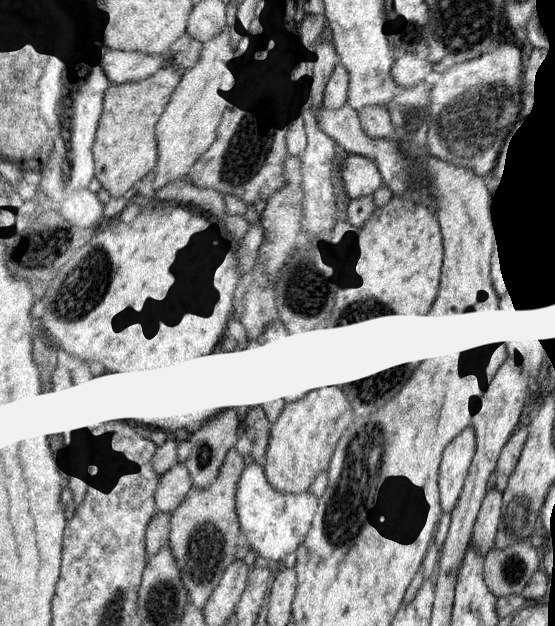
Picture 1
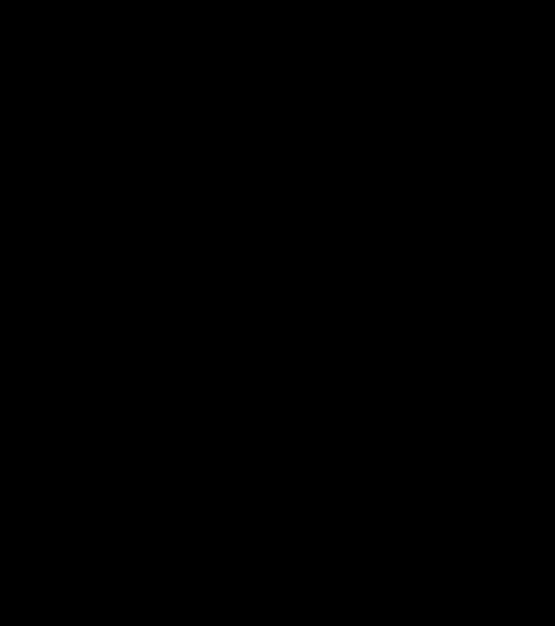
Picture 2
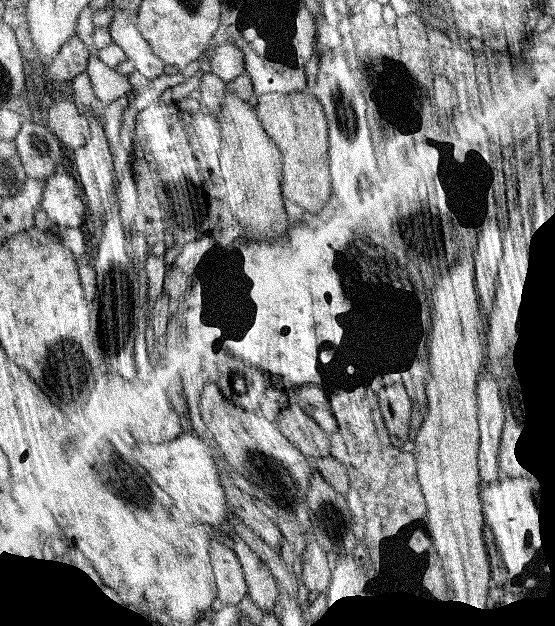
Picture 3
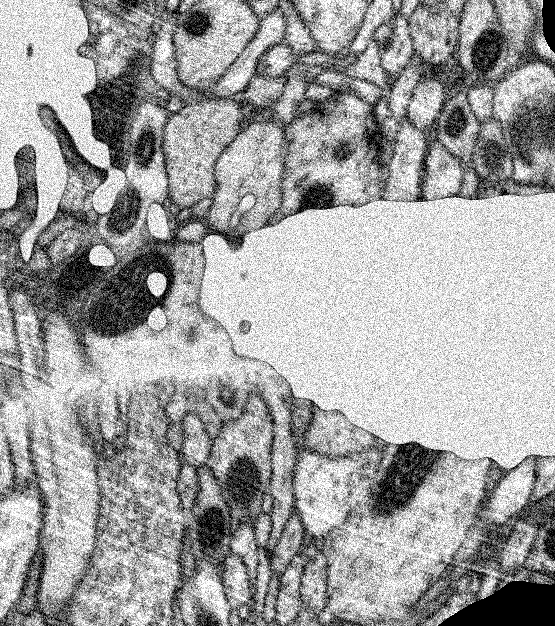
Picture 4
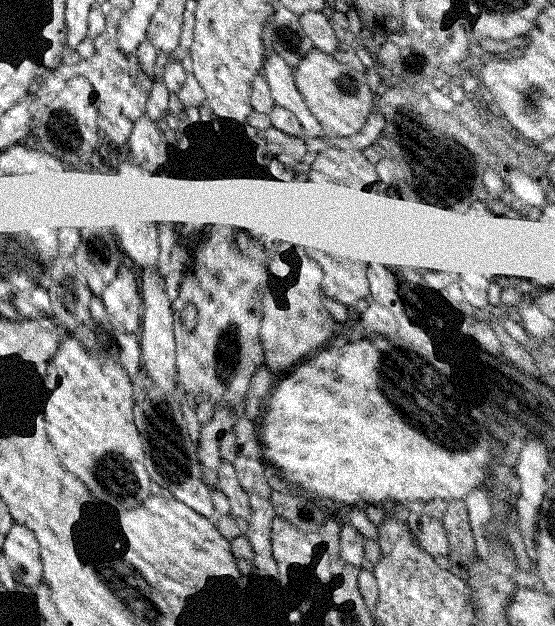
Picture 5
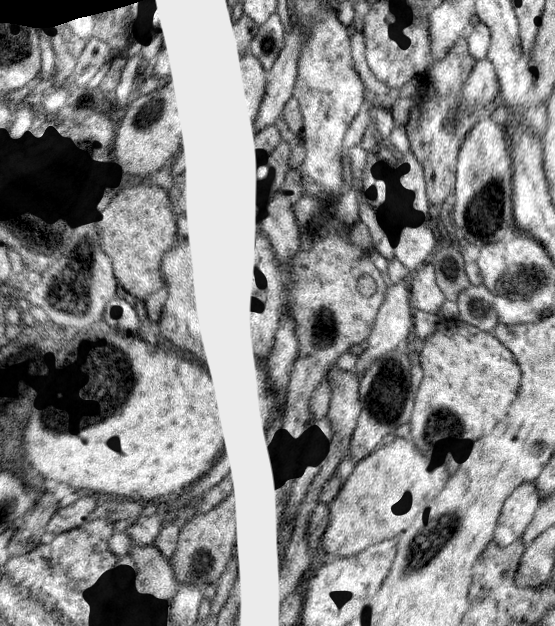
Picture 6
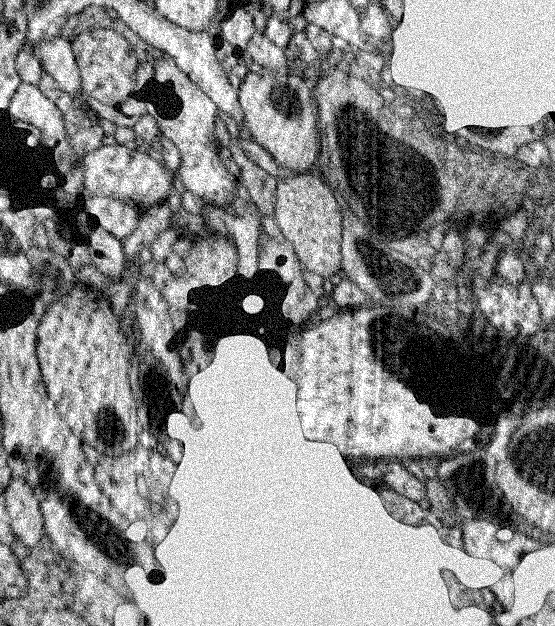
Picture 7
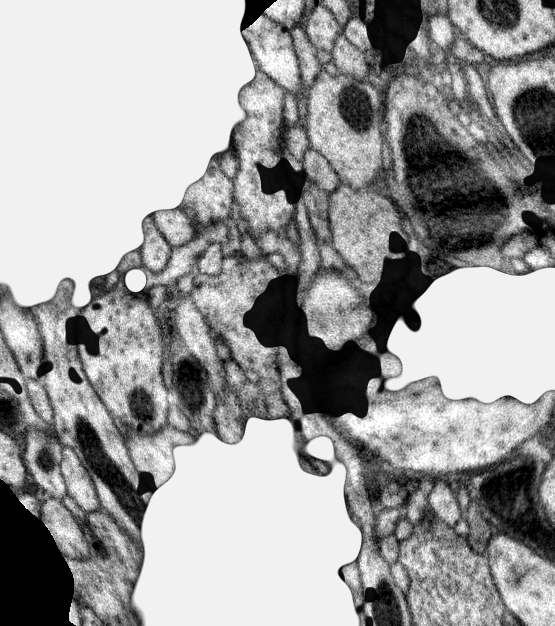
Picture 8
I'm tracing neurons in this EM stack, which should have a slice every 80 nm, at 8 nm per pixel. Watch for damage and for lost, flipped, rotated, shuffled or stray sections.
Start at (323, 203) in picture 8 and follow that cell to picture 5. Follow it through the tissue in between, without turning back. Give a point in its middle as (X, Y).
(291, 150)

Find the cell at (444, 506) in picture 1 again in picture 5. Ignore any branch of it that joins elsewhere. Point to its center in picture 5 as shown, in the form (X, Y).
(21, 550)

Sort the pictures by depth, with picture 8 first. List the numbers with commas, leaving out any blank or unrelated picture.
8, 7, 6, 5, 4, 3, 1

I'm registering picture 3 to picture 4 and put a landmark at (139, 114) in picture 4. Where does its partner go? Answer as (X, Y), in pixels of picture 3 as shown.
(348, 91)

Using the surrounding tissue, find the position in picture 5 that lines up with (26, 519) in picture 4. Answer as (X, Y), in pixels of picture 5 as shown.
(536, 625)

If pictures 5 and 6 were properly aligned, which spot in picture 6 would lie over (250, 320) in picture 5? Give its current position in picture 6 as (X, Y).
(299, 287)

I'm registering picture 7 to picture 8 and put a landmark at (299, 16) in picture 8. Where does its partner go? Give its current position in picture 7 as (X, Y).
(215, 27)

